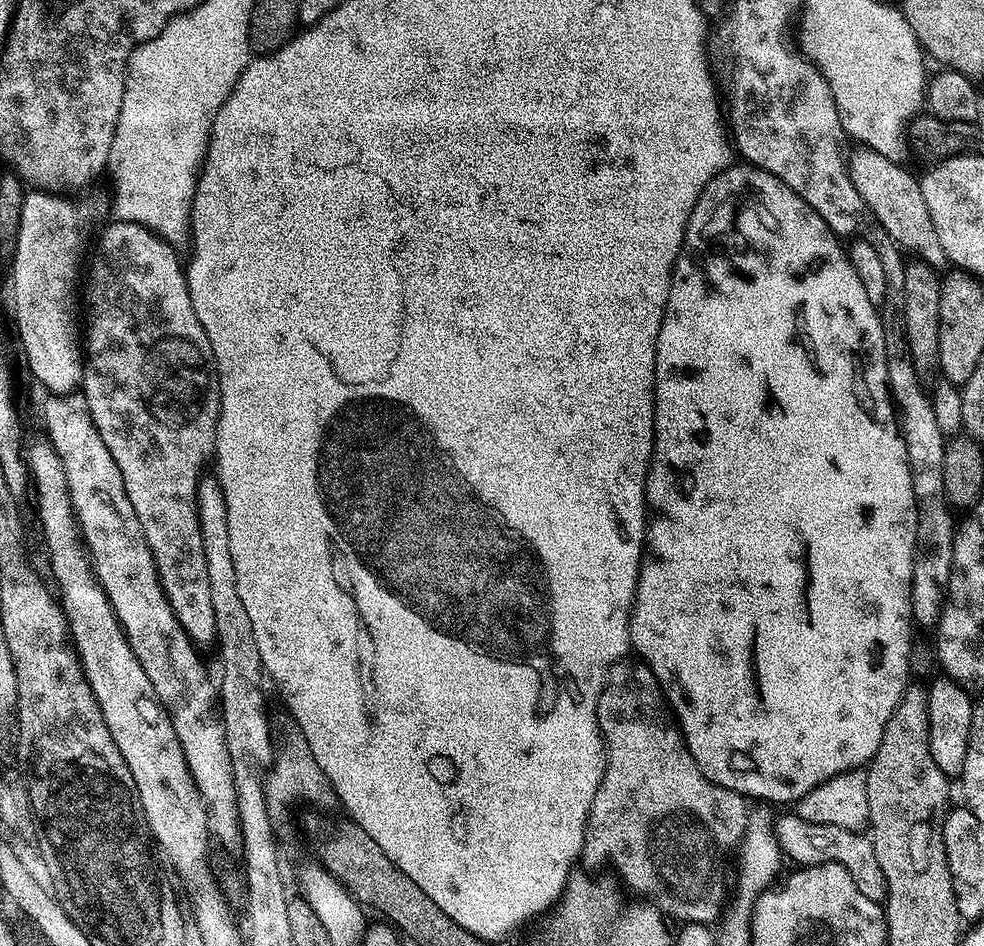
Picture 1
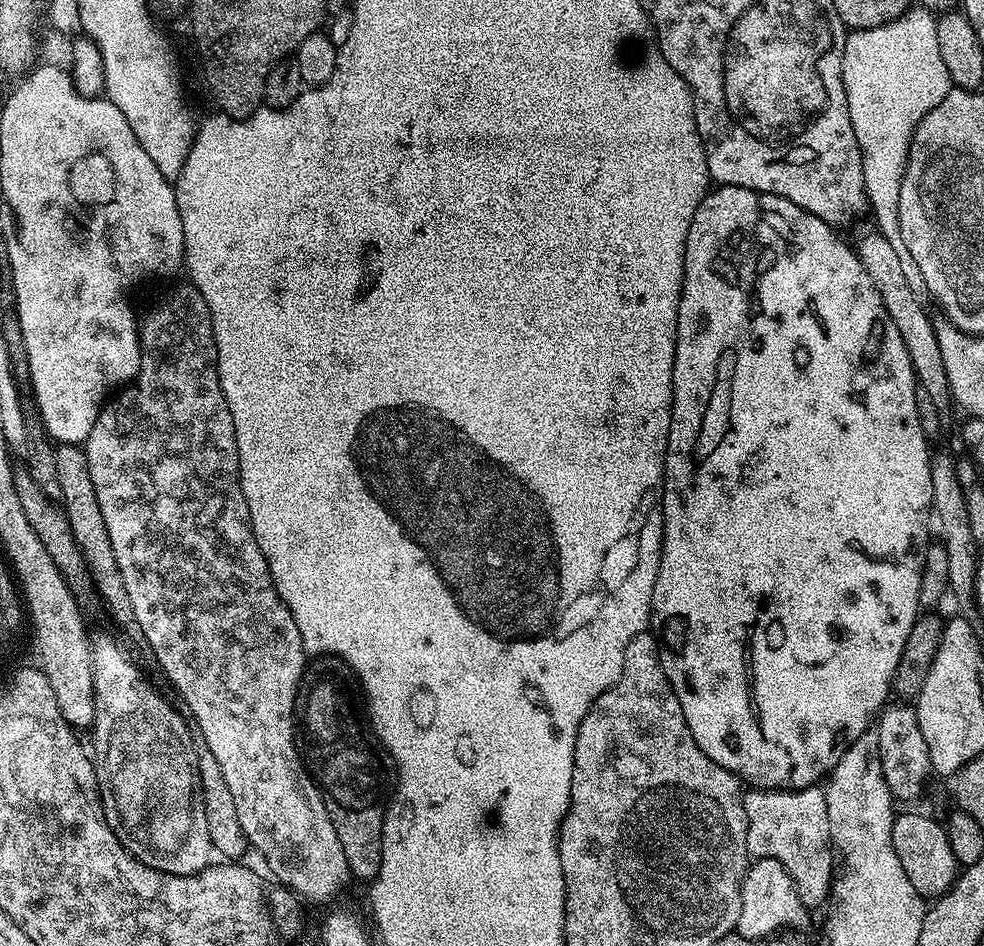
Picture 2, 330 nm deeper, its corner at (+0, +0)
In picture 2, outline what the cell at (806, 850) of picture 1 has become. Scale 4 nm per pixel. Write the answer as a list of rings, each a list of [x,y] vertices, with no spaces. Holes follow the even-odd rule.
[[[820,786],[795,790],[756,788],[743,793],[748,819],[746,846],[756,860],[774,858],[782,862],[805,909],[812,910],[829,899],[833,875],[833,853],[825,789]]]

